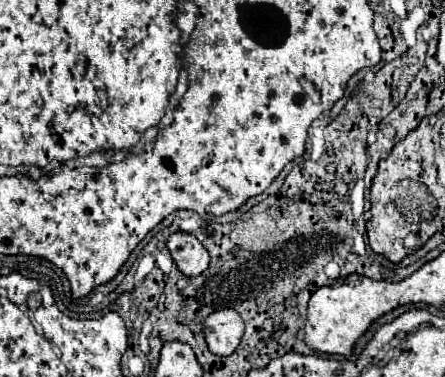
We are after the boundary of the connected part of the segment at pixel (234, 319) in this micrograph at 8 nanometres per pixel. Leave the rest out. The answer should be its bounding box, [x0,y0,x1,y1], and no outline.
[204,309,244,355]

